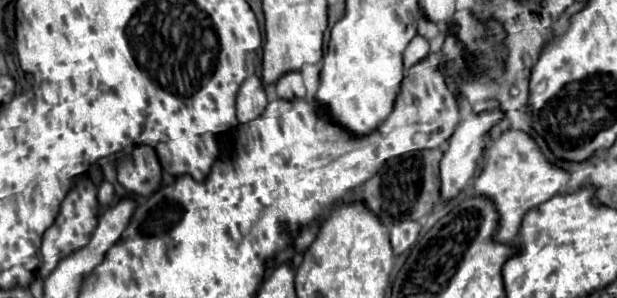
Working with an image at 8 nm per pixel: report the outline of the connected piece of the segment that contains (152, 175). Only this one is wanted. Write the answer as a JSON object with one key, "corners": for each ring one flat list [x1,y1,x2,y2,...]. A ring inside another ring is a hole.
{"corners":[[138,146,130,154,120,154,116,168,118,182,138,196,148,196,160,186,160,162,150,152,150,146]]}

